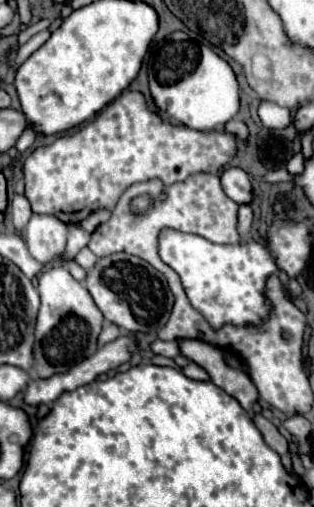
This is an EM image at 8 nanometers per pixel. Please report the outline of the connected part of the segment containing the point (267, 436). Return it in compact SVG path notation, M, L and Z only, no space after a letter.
M253 415L253 423L255 423L257 429L263 433L263 439L265 439L265 443L267 443L271 449L275 449L279 455L289 453L289 441L277 431L277 427L275 427L271 421L267 421L263 415Z

